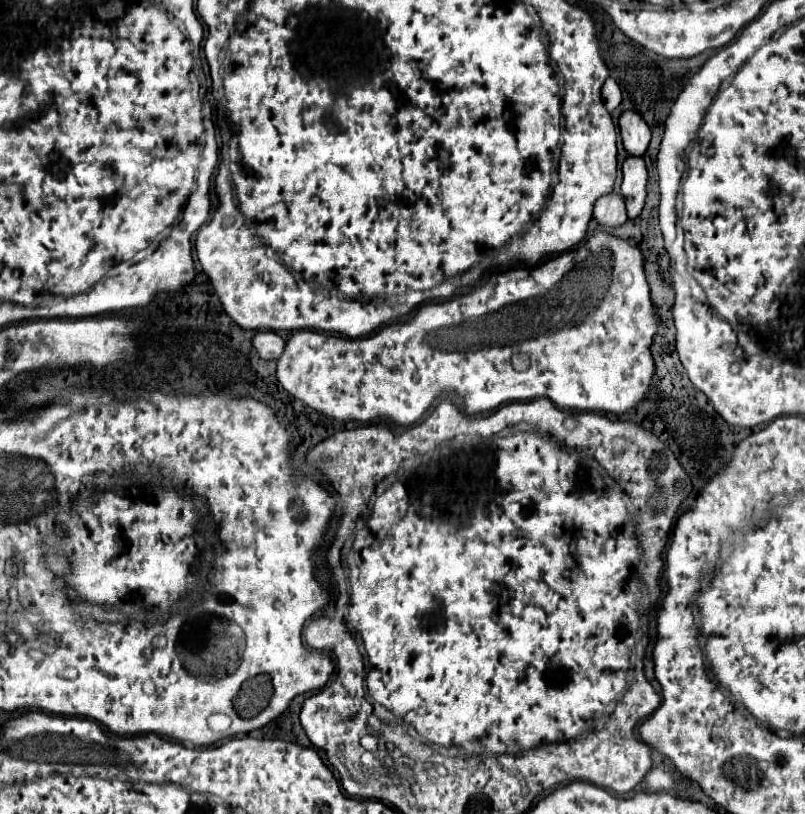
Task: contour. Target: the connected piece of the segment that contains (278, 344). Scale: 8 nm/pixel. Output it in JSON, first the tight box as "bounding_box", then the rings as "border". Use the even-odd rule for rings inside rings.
{"bounding_box":[253,332,285,360],"border":[[[257,332],[253,336],[253,348],[263,360],[277,360],[285,348],[285,340],[277,332]]]}

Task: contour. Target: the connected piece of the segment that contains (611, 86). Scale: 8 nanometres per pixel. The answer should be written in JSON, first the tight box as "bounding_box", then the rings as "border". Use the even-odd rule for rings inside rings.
{"bounding_box":[601,78,621,112],"border":[[[607,78],[607,80],[605,80],[601,96],[603,96],[605,108],[607,108],[609,112],[613,112],[613,110],[621,104],[621,88],[617,86],[617,82],[615,82],[613,78]]]}

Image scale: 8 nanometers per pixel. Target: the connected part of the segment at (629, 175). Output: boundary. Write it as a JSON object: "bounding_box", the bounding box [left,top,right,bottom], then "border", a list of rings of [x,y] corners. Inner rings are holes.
{"bounding_box":[621,156,647,218],"border":[[[627,156],[623,162],[623,184],[621,194],[627,202],[629,218],[637,218],[647,196],[647,170],[641,156]]]}

